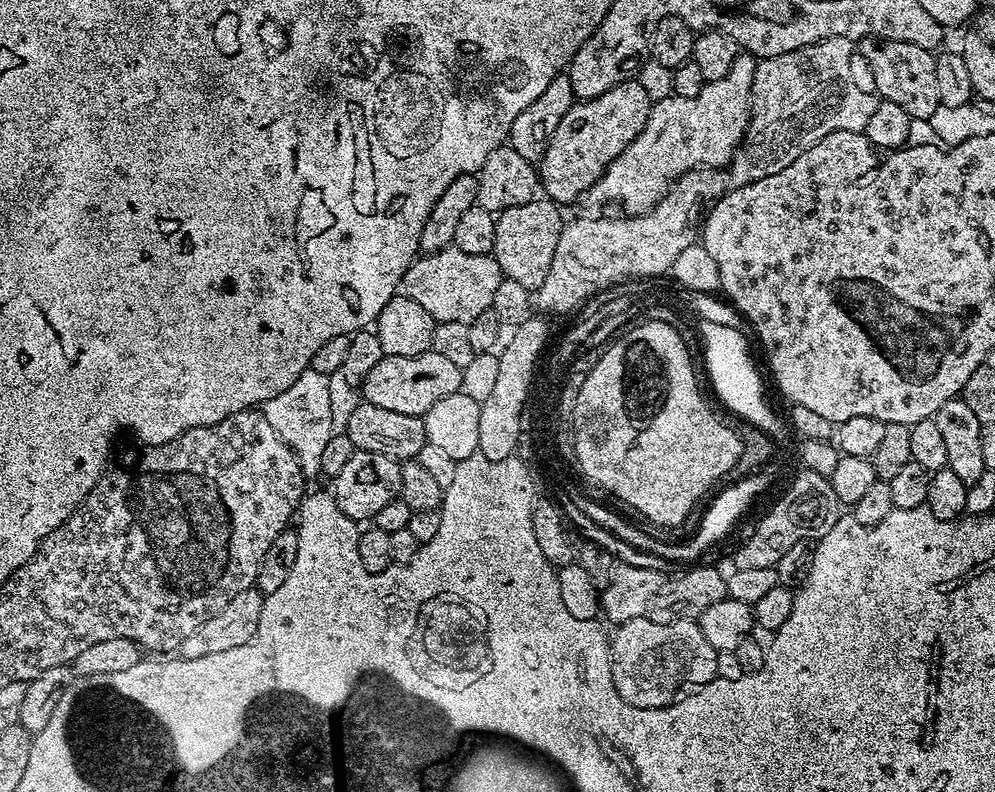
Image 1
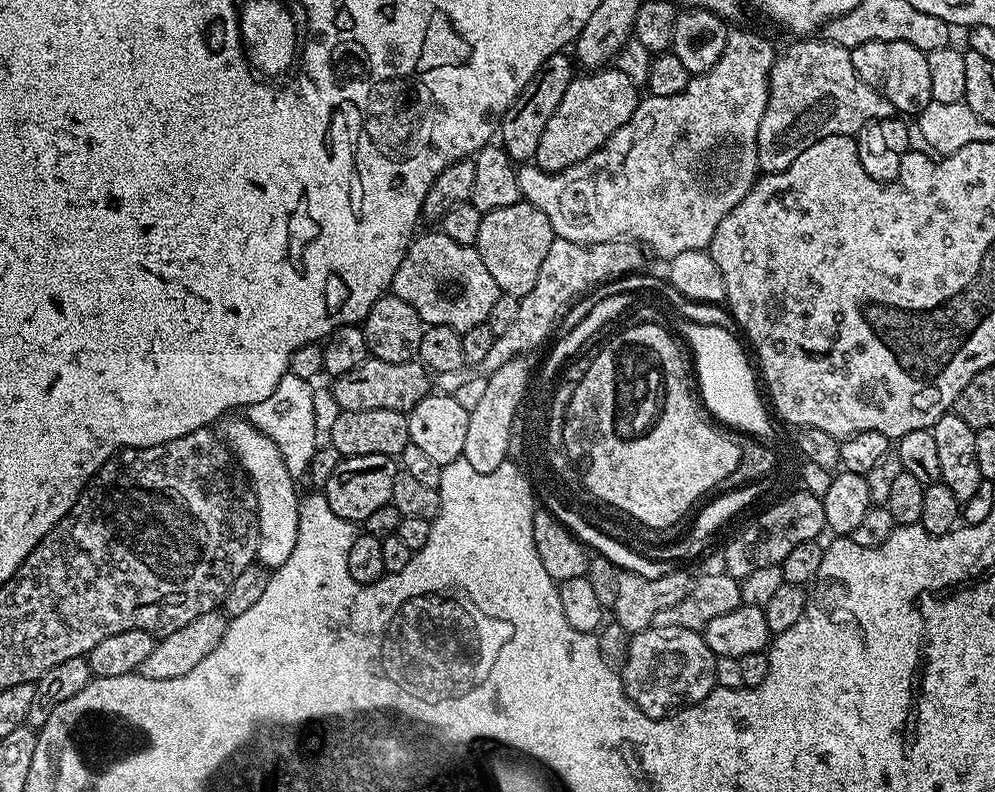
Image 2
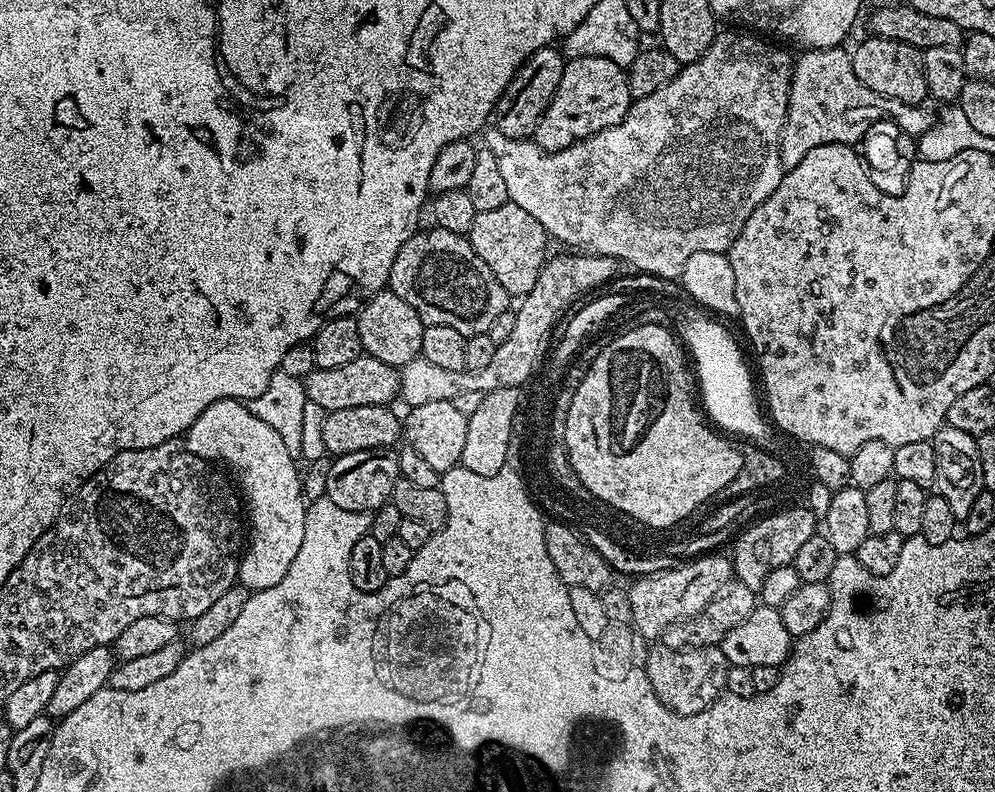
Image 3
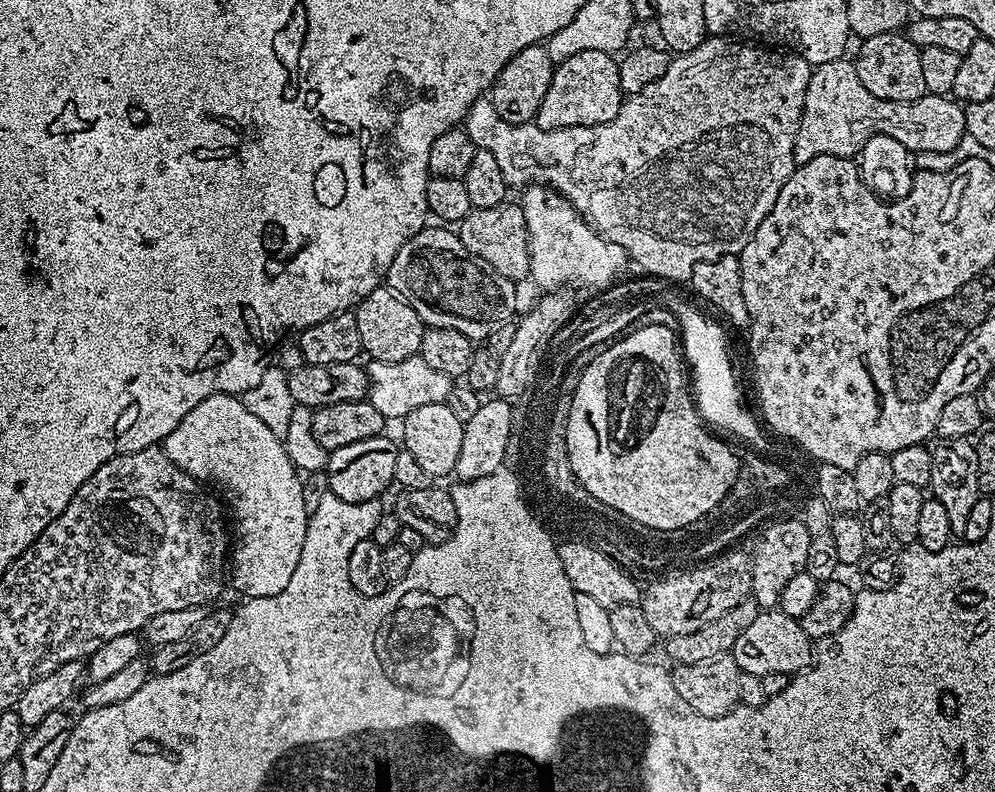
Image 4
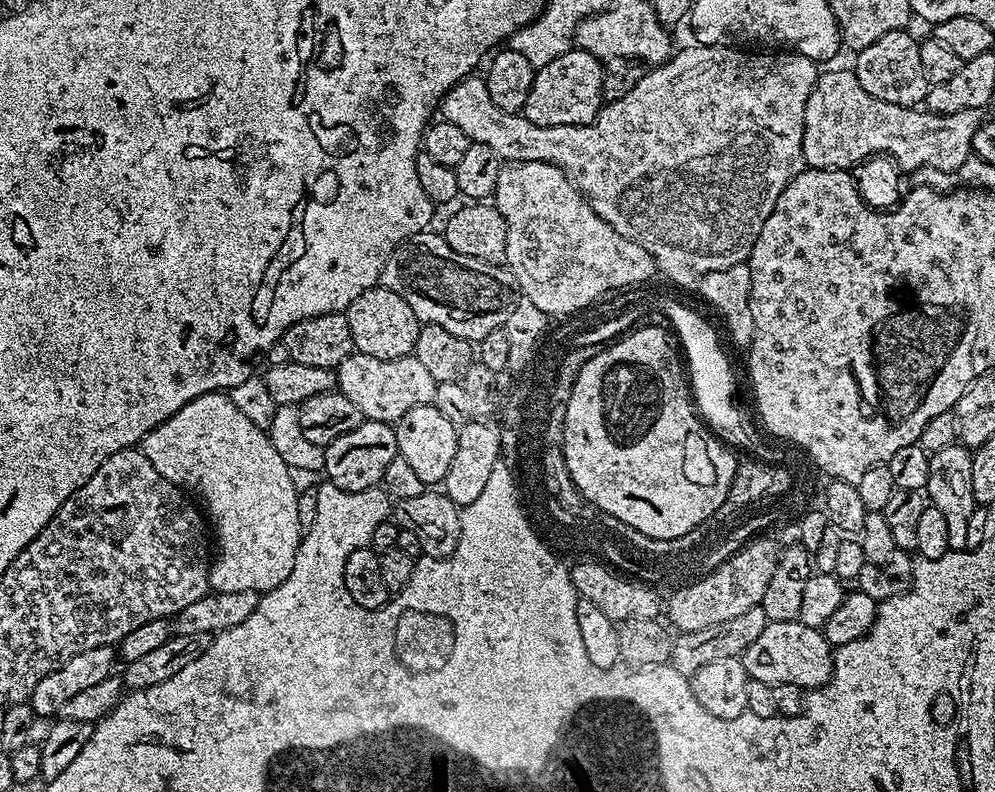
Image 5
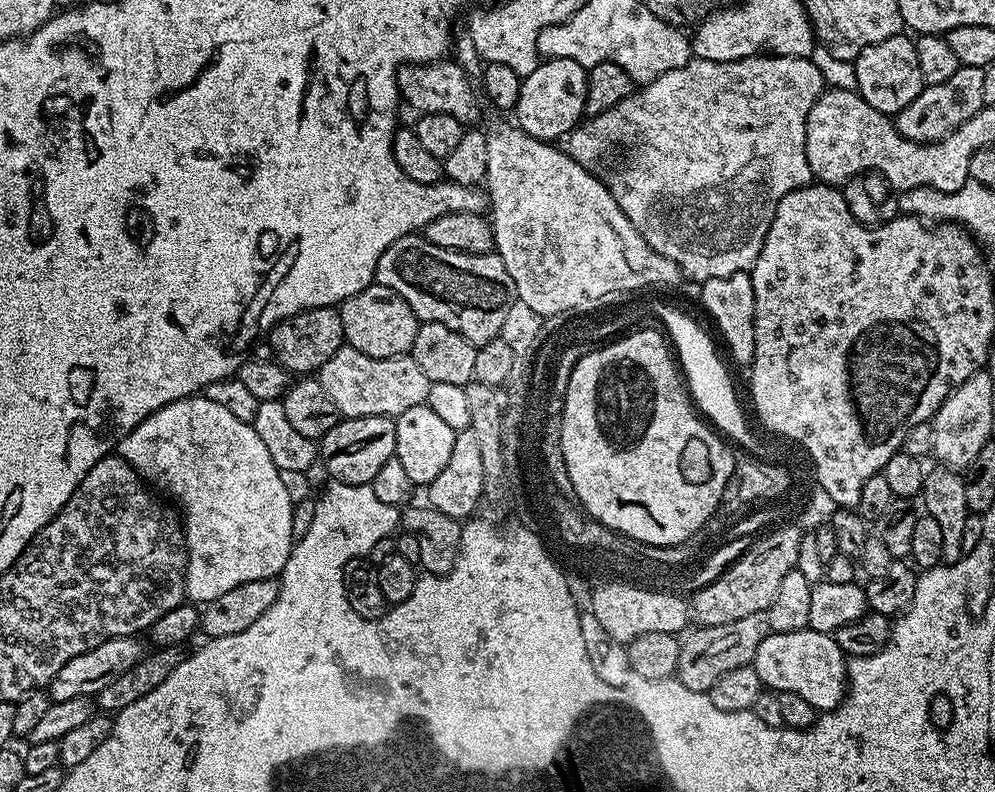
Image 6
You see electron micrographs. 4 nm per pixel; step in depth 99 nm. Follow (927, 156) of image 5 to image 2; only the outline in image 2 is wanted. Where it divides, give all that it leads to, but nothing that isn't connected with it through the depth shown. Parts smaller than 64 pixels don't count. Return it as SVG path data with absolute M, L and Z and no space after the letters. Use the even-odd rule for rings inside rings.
M800 38L789 46L785 52L777 55L776 63L768 79L768 105L762 116L762 126L758 128L758 162L765 173L781 172L802 154L814 142L831 136L852 136L859 133L865 124L888 122L897 115L896 107L881 92L876 92L869 84L863 84L854 70L852 53L849 49L838 46L832 40L823 38Z

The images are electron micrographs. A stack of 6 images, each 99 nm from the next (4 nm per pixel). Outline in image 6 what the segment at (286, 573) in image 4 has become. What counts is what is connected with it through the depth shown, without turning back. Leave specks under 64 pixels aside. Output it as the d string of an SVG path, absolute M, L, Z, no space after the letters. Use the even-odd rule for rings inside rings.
M197 394L187 396L185 400L167 404L165 408L159 408L157 412L147 416L141 424L134 426L134 430L130 430L126 438L120 440L118 454L138 473L141 480L151 485L153 489L161 488L166 495L173 496L180 503L184 541L188 549L188 566L184 570L184 591L189 601L207 602L214 598L222 598L222 594L226 594L226 590L234 590L234 586L242 586L246 582L258 582L262 578L279 577L291 561L294 543L292 534L294 496L288 493L288 488L284 485L285 477L280 468L274 466L274 458L270 458L270 453L266 450L262 438L258 438L252 425L242 422L242 418L234 418L234 414L230 414L230 410L226 410L223 406L218 406L218 402L206 398L203 394Z

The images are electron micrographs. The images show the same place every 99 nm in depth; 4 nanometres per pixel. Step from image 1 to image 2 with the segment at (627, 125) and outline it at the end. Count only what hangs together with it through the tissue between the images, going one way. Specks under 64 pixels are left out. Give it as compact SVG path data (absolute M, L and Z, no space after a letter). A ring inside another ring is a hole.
M605 66L580 75L566 86L558 110L550 114L550 122L546 122L546 130L542 130L534 164L544 172L561 172L597 152L623 124L630 122L641 102L641 93L636 93L638 85L619 67Z

